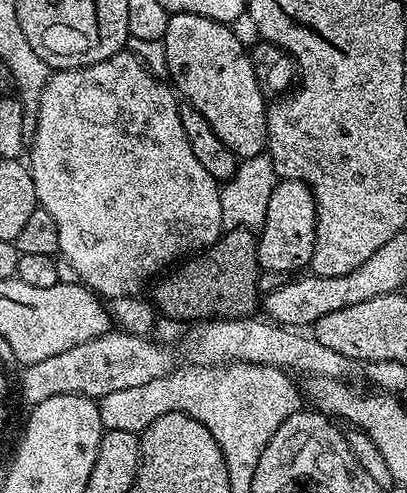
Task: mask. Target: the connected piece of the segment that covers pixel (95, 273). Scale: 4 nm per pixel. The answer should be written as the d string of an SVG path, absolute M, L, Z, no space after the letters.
M128 50L117 52L111 58L95 62L91 66L54 71L39 98L35 138L27 148L27 167L35 182L37 203L40 208L47 210L47 214L51 214L51 218L55 218L55 227L59 230L59 253L63 260L74 268L74 274L80 283L102 298L113 301L120 296L138 295L145 283L148 285L154 277L176 265L182 258L204 252L206 248L216 244L223 235L225 223L219 181L211 178L207 170L203 170L199 158L195 158L191 151L191 142L187 142L187 134L183 134L183 122L179 118L180 109L178 93L162 77L150 74L144 64Z

